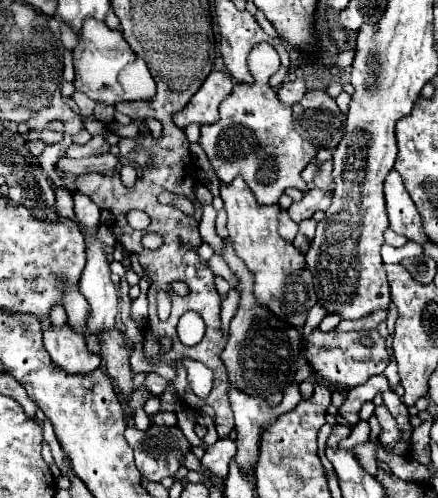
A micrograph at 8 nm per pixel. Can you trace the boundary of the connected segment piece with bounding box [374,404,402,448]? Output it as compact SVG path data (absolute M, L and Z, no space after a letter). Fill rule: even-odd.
M384 404L376 408L374 416L378 418L378 422L380 422L380 426L382 426L380 436L378 436L380 444L384 444L384 446L388 446L388 448L394 448L394 446L400 442L400 434L402 434L400 428L398 428L398 424L396 424L396 420L392 418L392 414L388 412L388 408L386 408Z

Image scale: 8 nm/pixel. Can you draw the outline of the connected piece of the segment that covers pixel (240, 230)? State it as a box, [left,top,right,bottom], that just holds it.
[220,176,316,328]

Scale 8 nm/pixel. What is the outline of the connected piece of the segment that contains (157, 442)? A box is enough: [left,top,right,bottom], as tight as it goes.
[126,426,192,482]

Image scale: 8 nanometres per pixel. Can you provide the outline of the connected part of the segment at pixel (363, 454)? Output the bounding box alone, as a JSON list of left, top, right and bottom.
[354,442,378,474]

